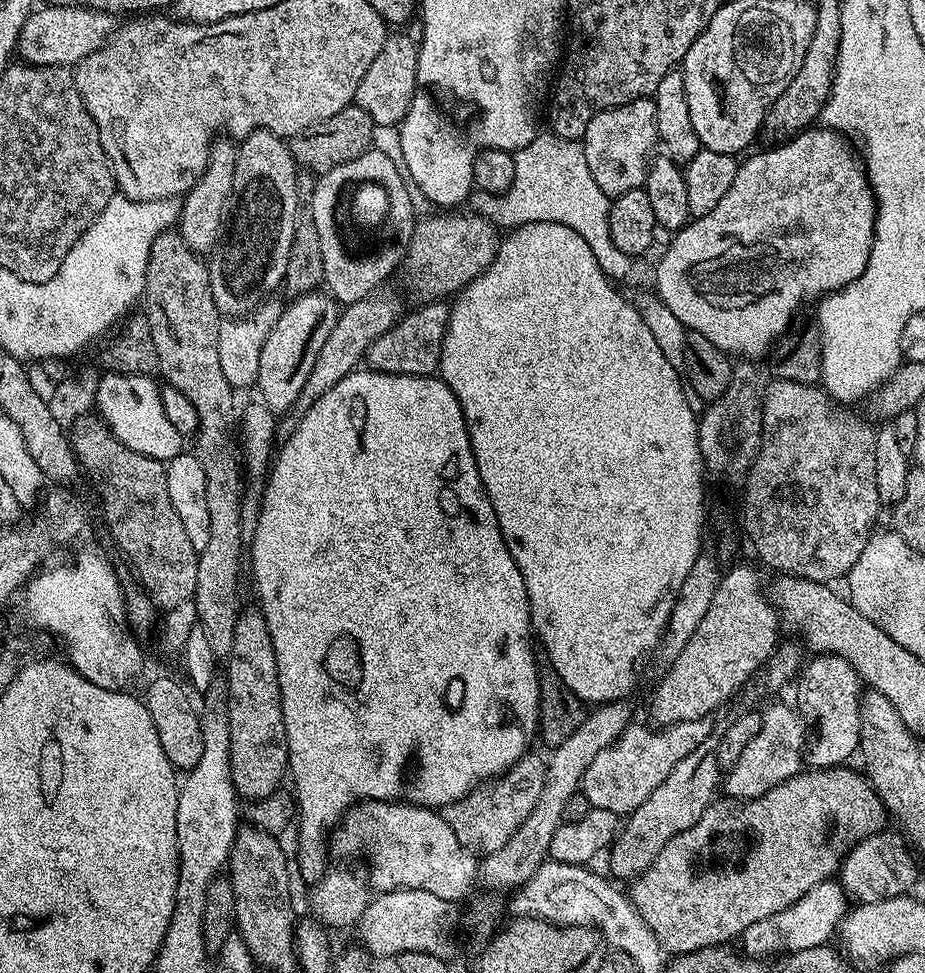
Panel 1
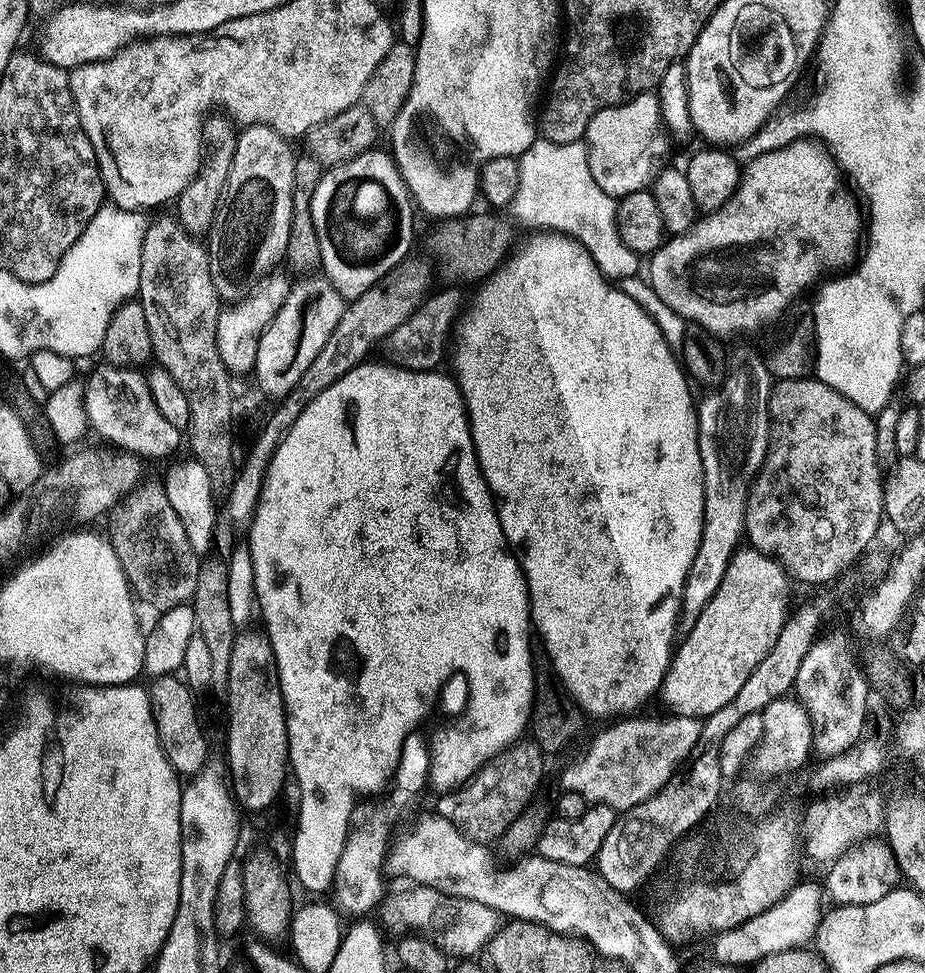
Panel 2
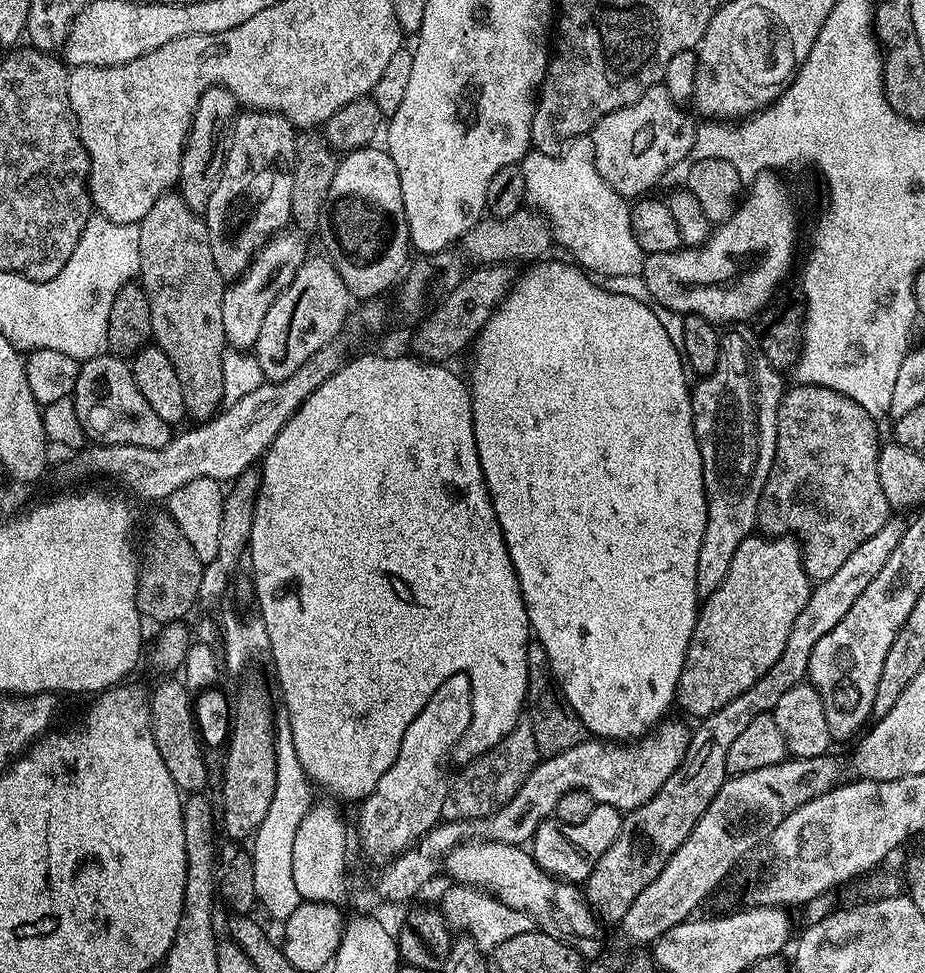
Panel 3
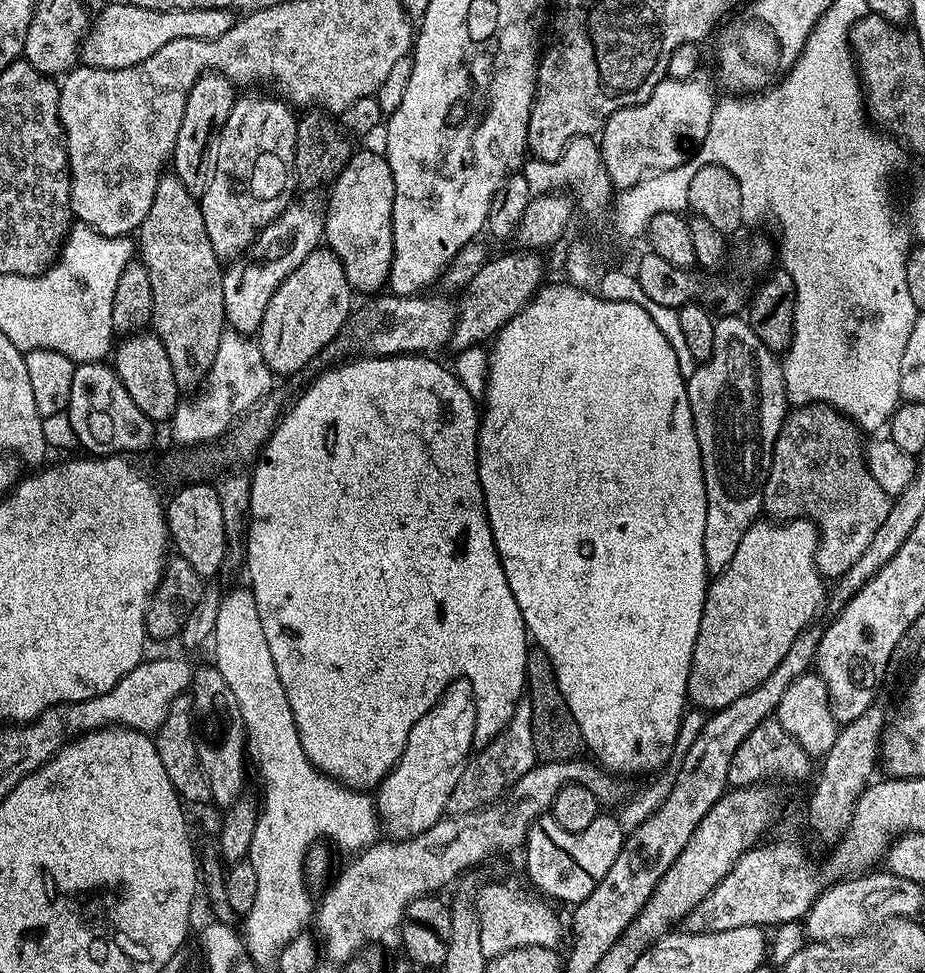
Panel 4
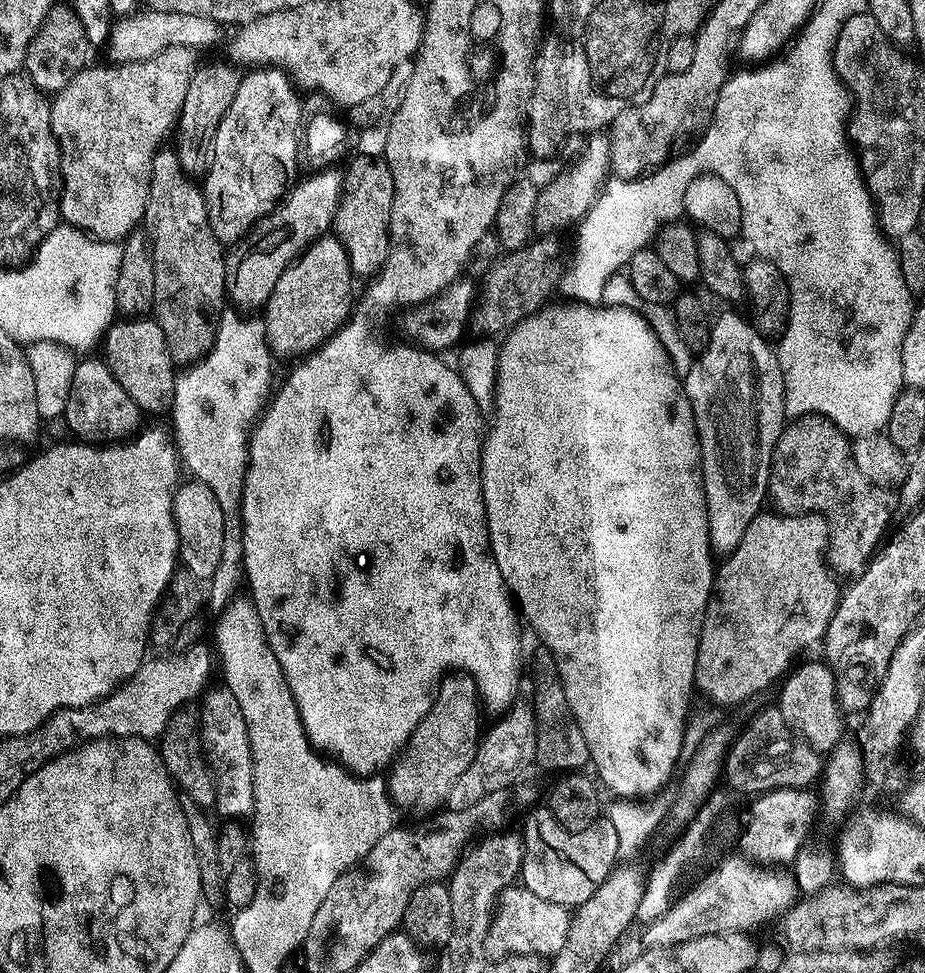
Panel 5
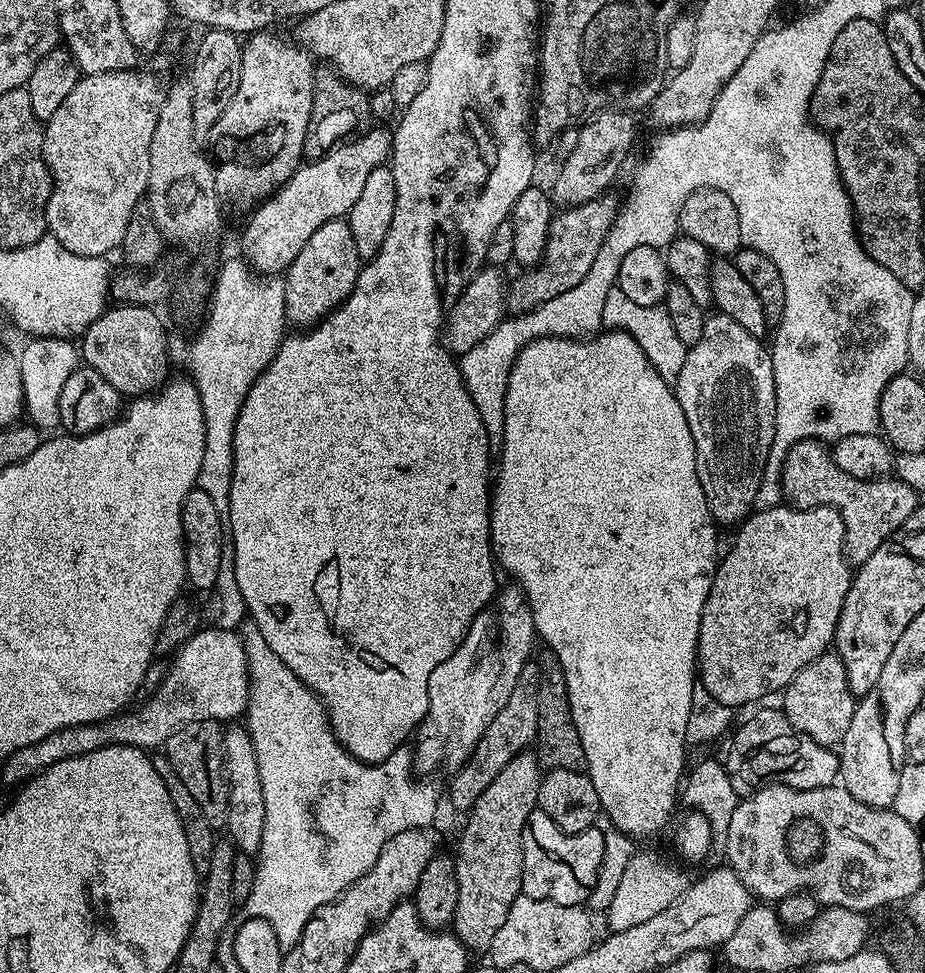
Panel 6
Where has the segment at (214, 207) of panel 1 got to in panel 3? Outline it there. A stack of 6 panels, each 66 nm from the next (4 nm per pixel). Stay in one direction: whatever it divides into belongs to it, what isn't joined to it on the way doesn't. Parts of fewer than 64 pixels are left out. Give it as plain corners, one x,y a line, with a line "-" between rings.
211,88
202,94
198,106
194,110
192,128
188,131
188,140
184,144
184,153
180,163
178,195
190,206
190,210
203,213
210,202
210,194
214,194
214,186
218,186
218,178
224,169
226,137
236,123
238,105
234,94
225,88

